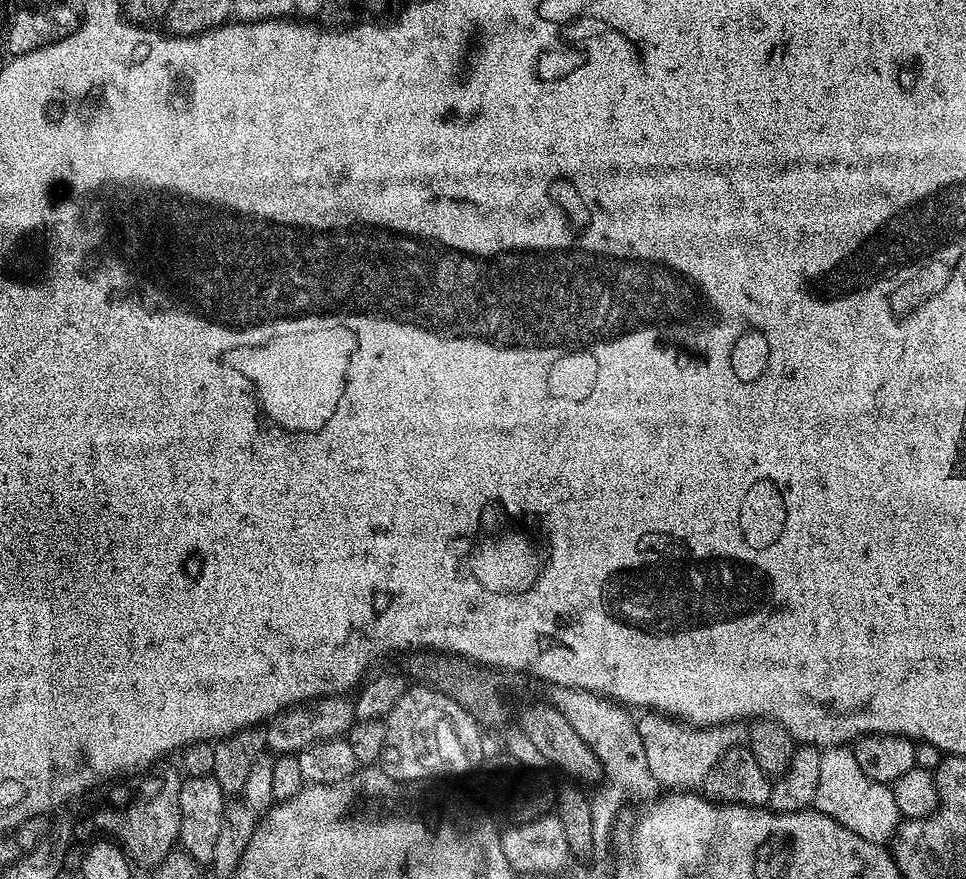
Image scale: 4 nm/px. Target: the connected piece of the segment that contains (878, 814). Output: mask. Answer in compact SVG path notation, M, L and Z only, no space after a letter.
M846 746L827 747L821 753L820 776L814 806L818 812L834 818L840 825L853 830L854 834L875 844L889 843L902 822L891 787L867 778L852 749Z

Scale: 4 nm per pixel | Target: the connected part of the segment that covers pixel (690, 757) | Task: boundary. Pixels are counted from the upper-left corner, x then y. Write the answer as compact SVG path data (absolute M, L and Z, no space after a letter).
M653 712L643 713L639 717L638 726L652 776L661 787L679 791L699 789L721 756L740 741L747 741L749 729L747 723L739 721L713 728L693 728Z

